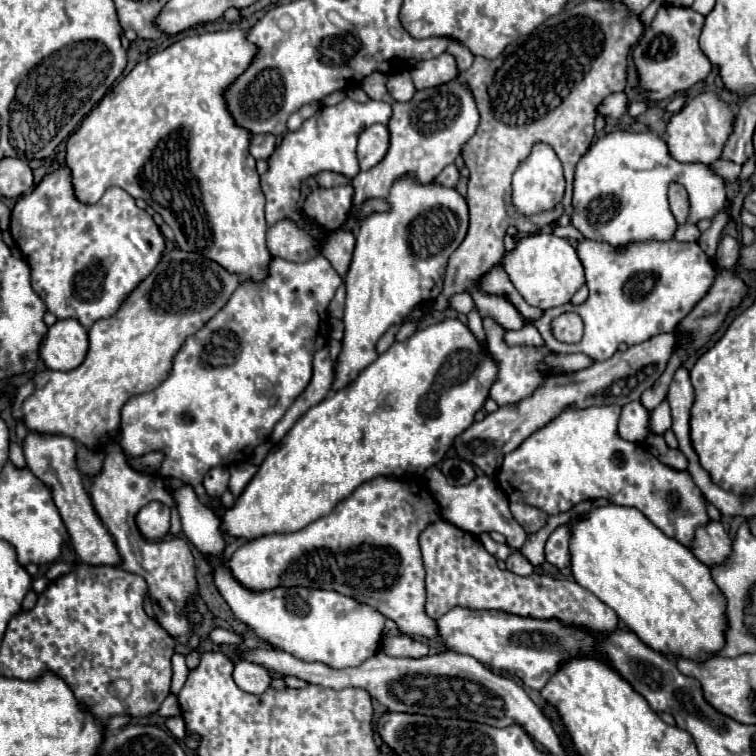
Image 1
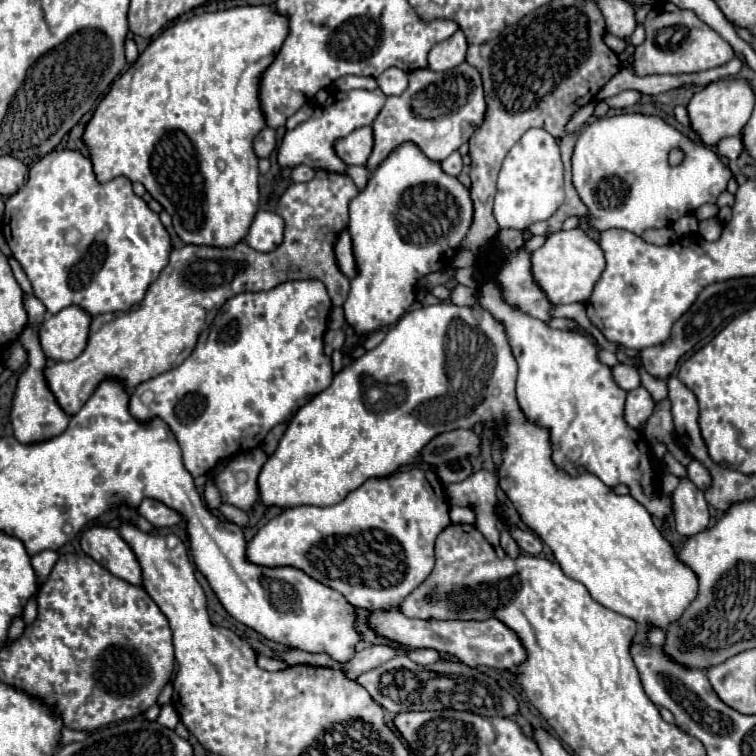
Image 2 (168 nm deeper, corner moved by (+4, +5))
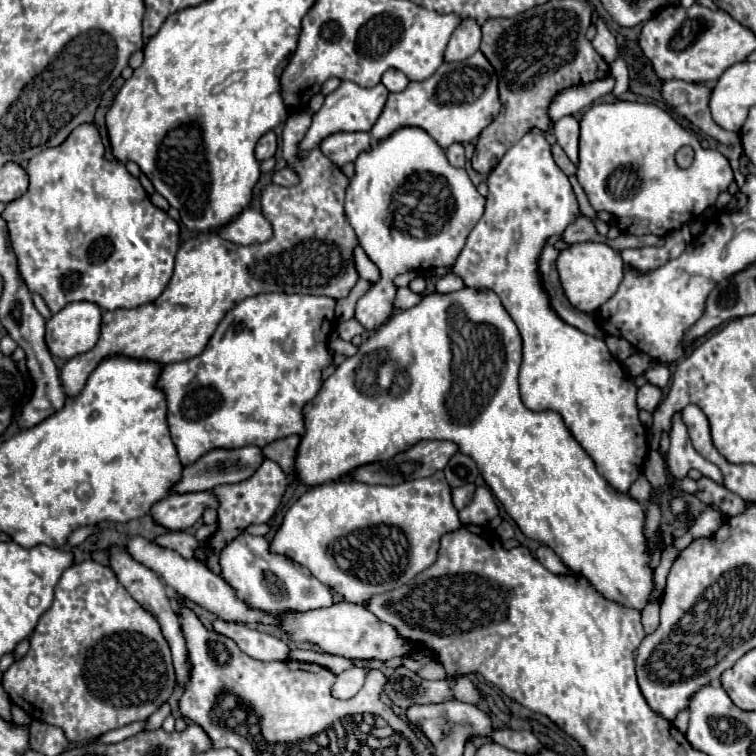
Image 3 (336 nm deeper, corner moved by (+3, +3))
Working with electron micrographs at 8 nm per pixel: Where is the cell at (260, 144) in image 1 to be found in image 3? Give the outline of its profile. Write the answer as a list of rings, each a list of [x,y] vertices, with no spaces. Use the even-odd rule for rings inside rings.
[[[268,131],[256,143],[256,159],[258,161],[264,161],[264,159],[272,157],[274,153],[276,153],[276,135],[274,135],[274,131]]]

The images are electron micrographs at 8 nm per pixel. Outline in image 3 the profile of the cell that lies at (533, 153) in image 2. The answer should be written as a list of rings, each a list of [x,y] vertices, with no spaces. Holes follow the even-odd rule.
[[[526,133],[510,151],[506,151],[506,155],[504,155],[502,161],[498,163],[498,167],[490,171],[490,175],[488,175],[486,211],[484,211],[482,219],[478,221],[478,225],[476,225],[476,227],[472,229],[472,233],[468,235],[466,247],[464,247],[462,253],[458,255],[456,263],[452,265],[452,271],[454,271],[456,275],[460,275],[462,281],[464,281],[468,287],[474,287],[474,289],[486,287],[486,289],[494,291],[494,293],[500,297],[500,301],[502,301],[502,305],[506,307],[506,311],[510,313],[510,317],[514,319],[514,323],[516,323],[516,327],[518,327],[518,331],[520,331],[520,337],[522,337],[522,365],[520,365],[520,397],[522,397],[522,403],[524,403],[530,411],[554,411],[554,413],[558,413],[558,415],[562,417],[562,421],[566,423],[568,431],[572,433],[572,437],[582,445],[582,449],[584,449],[584,451],[592,457],[592,461],[596,463],[596,471],[598,471],[614,489],[626,493],[628,487],[638,479],[640,469],[642,469],[642,457],[646,457],[646,453],[648,453],[648,445],[646,445],[646,427],[644,427],[644,425],[640,423],[640,419],[638,419],[636,387],[632,385],[632,377],[624,371],[624,367],[620,365],[620,361],[618,361],[616,357],[610,355],[610,351],[606,349],[606,343],[604,343],[602,339],[596,339],[596,337],[592,337],[592,335],[582,333],[582,331],[576,329],[576,327],[566,325],[566,323],[552,311],[552,307],[550,307],[550,303],[548,303],[548,295],[544,293],[544,289],[542,289],[542,285],[540,285],[540,279],[538,279],[538,273],[536,273],[536,261],[538,261],[538,253],[540,253],[544,241],[546,241],[548,237],[552,237],[552,235],[560,235],[560,233],[566,229],[566,225],[568,225],[570,221],[574,221],[574,217],[576,217],[578,213],[580,213],[580,209],[578,209],[578,201],[576,201],[574,191],[572,191],[572,185],[570,185],[568,177],[560,171],[560,167],[554,163],[552,151],[550,151],[550,143],[546,141],[546,137],[544,137],[542,133]]]

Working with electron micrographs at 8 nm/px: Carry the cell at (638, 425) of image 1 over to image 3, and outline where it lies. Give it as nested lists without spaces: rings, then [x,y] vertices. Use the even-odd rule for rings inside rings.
[[[646,383],[644,387],[638,389],[638,401],[636,403],[638,403],[638,409],[652,413],[656,409],[656,405],[660,403],[660,399],[662,399],[662,391],[658,387]]]

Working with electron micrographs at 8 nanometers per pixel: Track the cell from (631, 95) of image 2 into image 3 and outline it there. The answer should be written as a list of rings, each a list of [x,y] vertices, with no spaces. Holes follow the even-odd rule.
[[[666,81],[666,89],[662,89],[662,97],[672,107],[676,107],[680,99],[680,115],[686,117],[690,123],[694,123],[698,129],[702,129],[706,135],[714,137],[716,141],[724,145],[740,143],[738,133],[724,131],[712,121],[710,109],[708,109],[710,89],[696,83],[686,83],[686,81]]]

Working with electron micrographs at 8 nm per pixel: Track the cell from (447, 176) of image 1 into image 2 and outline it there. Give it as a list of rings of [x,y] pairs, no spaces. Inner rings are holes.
[[[453,151],[447,159],[443,159],[443,161],[441,161],[441,167],[445,169],[445,173],[457,177],[457,175],[461,173],[461,169],[463,169],[463,163],[461,163],[461,155],[459,155],[459,151]]]

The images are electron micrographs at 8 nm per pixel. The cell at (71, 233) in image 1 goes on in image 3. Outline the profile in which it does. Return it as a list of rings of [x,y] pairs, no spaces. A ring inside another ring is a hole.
[[[86,123],[86,125],[80,125],[76,127],[68,139],[58,145],[58,147],[52,147],[52,149],[46,149],[38,155],[34,155],[30,161],[28,161],[28,175],[30,175],[30,187],[28,191],[16,199],[16,201],[10,201],[2,213],[2,219],[8,223],[8,231],[10,231],[10,243],[12,243],[12,249],[14,253],[18,255],[18,273],[22,275],[22,281],[26,283],[26,287],[38,295],[42,295],[42,299],[46,301],[48,309],[52,313],[58,313],[66,303],[72,303],[72,301],[90,301],[90,303],[96,303],[100,305],[102,309],[106,311],[114,311],[114,309],[132,309],[132,307],[140,307],[144,303],[152,303],[160,293],[162,289],[166,287],[166,283],[170,281],[172,277],[172,269],[174,269],[174,255],[178,251],[178,235],[180,235],[180,227],[174,219],[170,219],[162,209],[154,207],[152,201],[148,199],[146,191],[142,189],[140,181],[134,179],[126,167],[122,163],[114,163],[114,161],[108,161],[104,159],[104,145],[102,145],[102,139],[96,131],[94,125]]]

